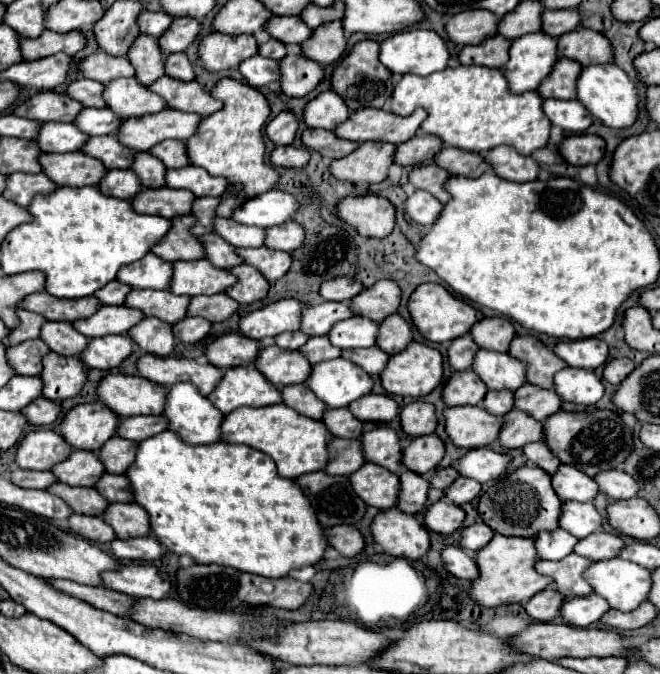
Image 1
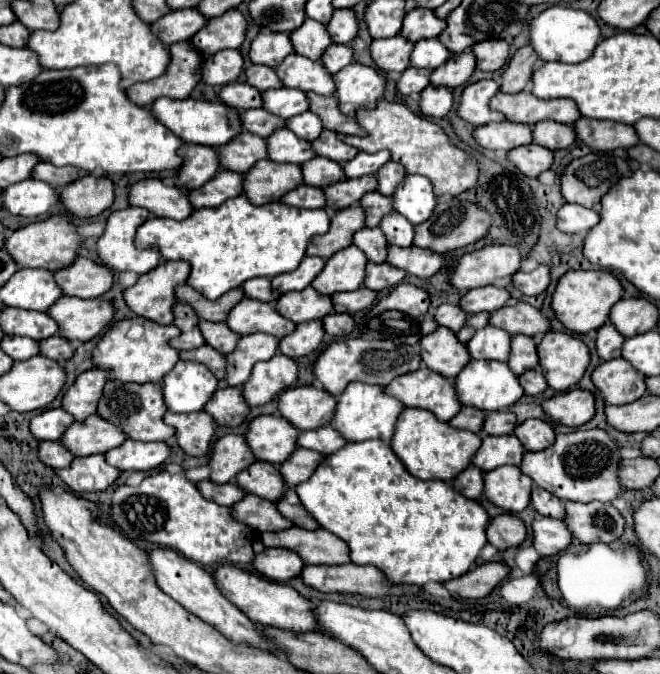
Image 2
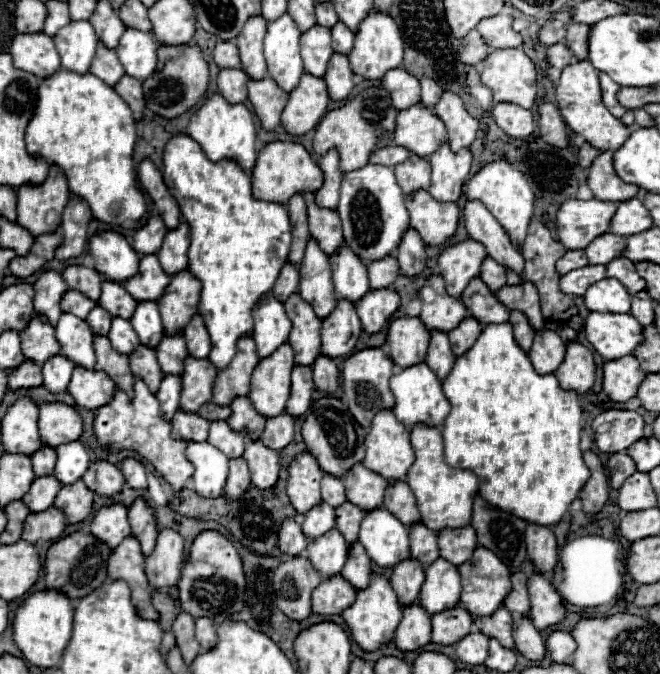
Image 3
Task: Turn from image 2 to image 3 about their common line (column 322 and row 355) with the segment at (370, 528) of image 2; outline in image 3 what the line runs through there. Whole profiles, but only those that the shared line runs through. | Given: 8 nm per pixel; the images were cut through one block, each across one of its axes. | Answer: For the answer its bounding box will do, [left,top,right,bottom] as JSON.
[442,322,590,526]

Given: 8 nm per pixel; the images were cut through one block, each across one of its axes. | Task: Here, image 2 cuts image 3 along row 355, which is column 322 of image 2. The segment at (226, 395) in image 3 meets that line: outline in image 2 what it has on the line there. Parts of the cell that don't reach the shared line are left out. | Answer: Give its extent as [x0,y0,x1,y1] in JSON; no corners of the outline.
[308,204,366,258]

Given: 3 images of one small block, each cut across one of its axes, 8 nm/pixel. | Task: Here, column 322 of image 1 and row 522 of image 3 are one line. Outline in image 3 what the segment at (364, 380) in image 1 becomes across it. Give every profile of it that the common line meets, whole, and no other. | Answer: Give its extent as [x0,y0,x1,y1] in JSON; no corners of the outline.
[360,506,410,568]

